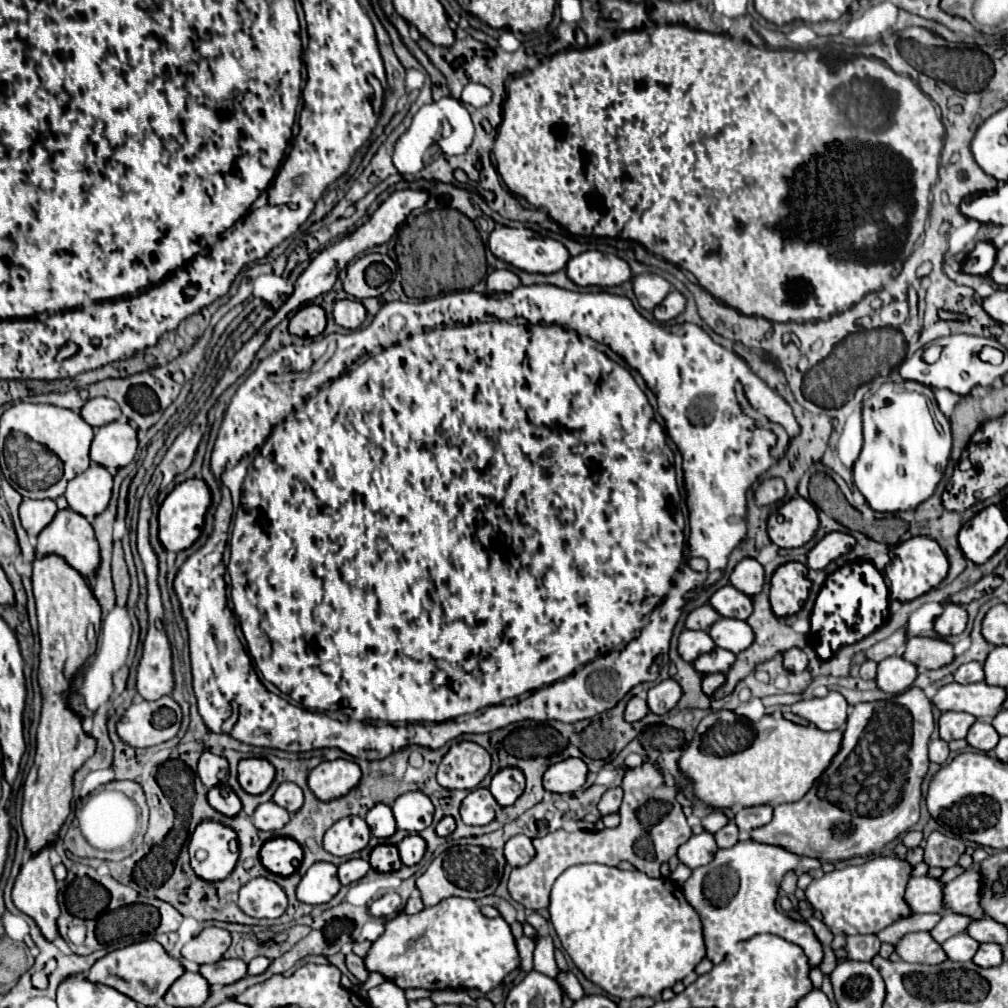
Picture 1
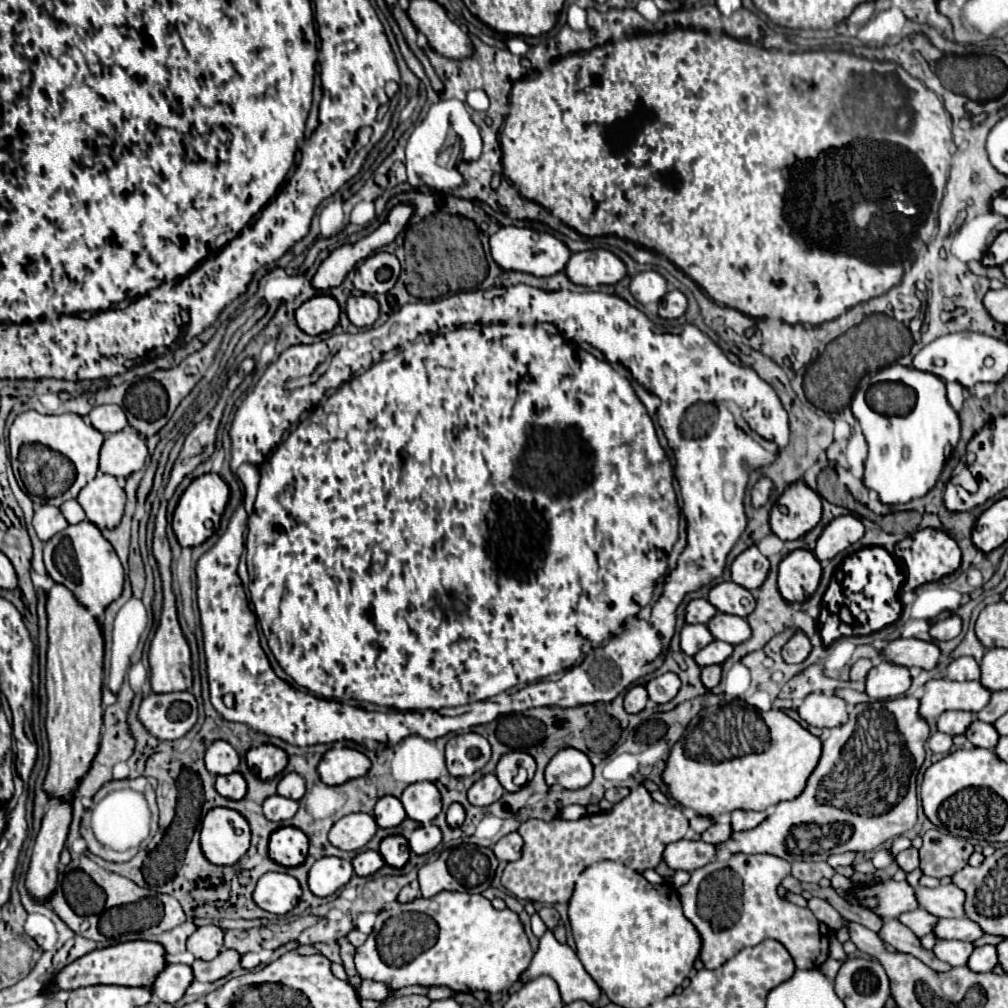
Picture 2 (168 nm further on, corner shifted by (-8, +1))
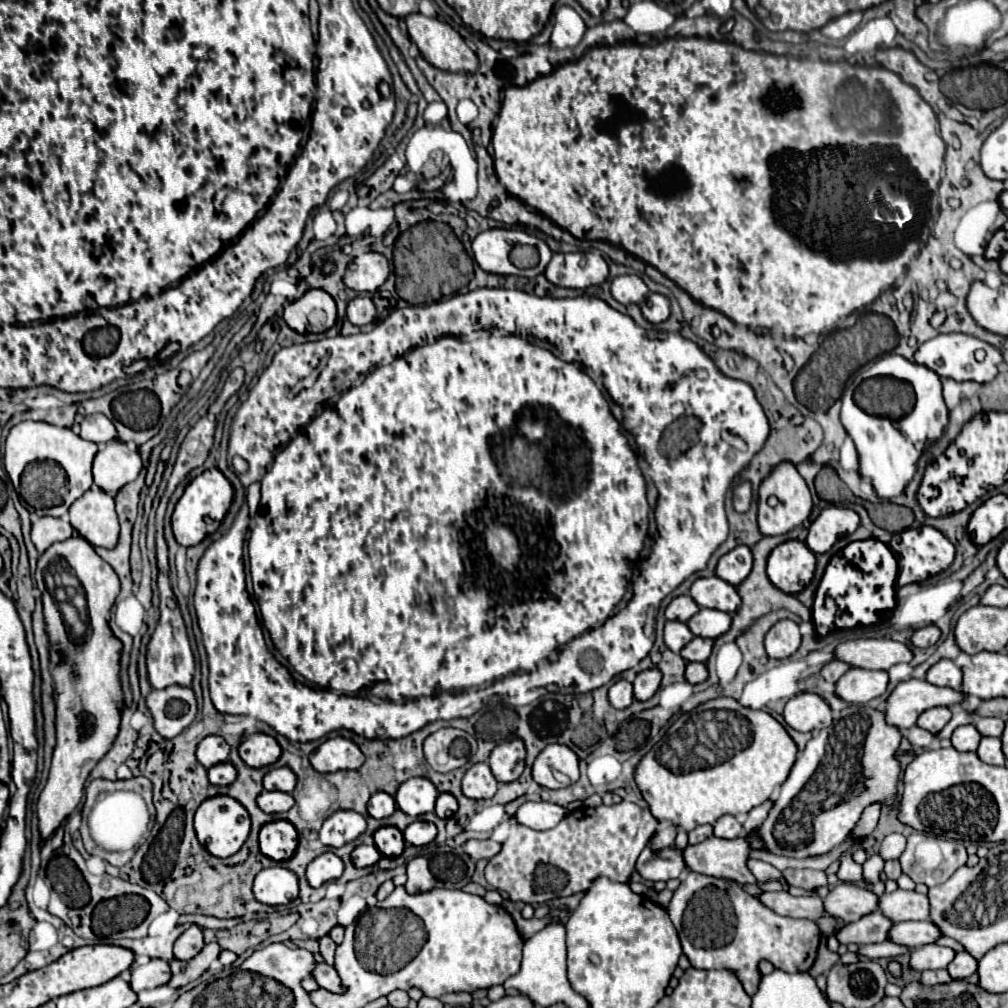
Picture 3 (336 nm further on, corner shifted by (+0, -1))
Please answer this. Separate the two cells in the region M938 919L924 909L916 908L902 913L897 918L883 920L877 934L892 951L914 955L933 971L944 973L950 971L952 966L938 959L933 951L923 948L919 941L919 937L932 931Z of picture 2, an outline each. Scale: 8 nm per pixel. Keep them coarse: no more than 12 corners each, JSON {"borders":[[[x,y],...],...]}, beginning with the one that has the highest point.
{"borders":[[[916,908],[897,917],[918,937],[932,931],[938,917]],[[896,917],[877,934],[892,951],[914,955],[937,973],[952,969]]]}

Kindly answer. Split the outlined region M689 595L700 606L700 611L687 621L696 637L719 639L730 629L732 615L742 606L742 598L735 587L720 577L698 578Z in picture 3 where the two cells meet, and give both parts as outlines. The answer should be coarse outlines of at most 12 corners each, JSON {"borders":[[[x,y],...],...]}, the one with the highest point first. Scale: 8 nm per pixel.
{"borders":[[[717,576],[689,591],[700,608],[733,615],[742,606],[735,587]],[[701,608],[687,624],[696,637],[716,640],[732,615]]]}

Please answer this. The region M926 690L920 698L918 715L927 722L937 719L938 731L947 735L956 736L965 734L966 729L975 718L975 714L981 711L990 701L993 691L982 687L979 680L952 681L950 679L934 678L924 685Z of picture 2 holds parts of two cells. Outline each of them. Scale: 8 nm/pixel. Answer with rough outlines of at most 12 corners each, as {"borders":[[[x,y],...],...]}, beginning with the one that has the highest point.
{"borders":[[[930,679],[919,700],[927,722],[944,711],[976,714],[993,691],[979,680]],[[949,710],[937,717],[941,733],[962,735],[974,718],[969,711]]]}

